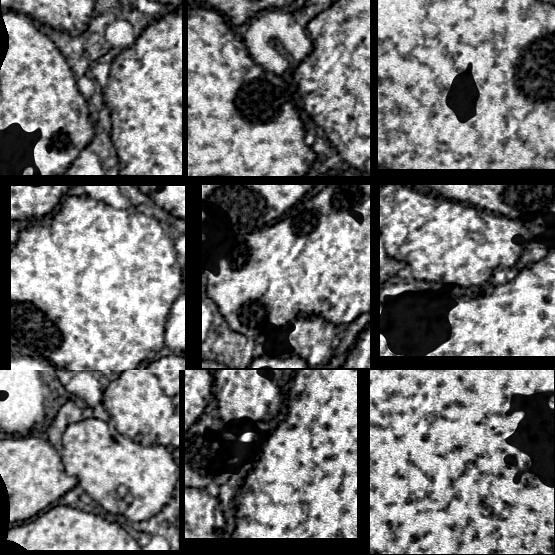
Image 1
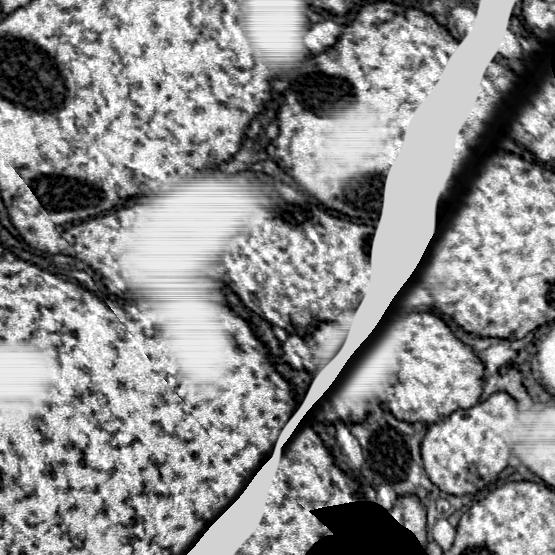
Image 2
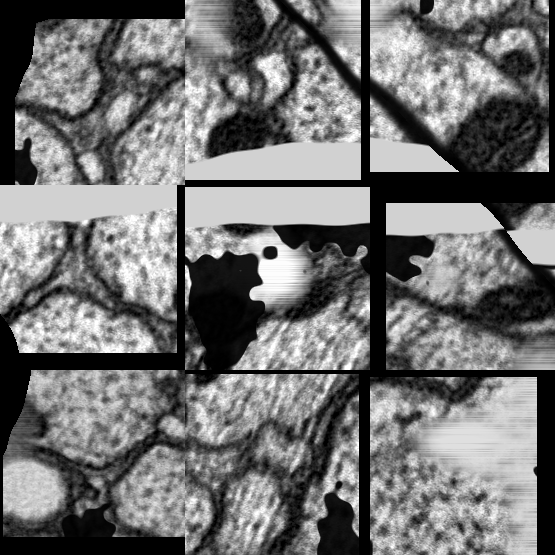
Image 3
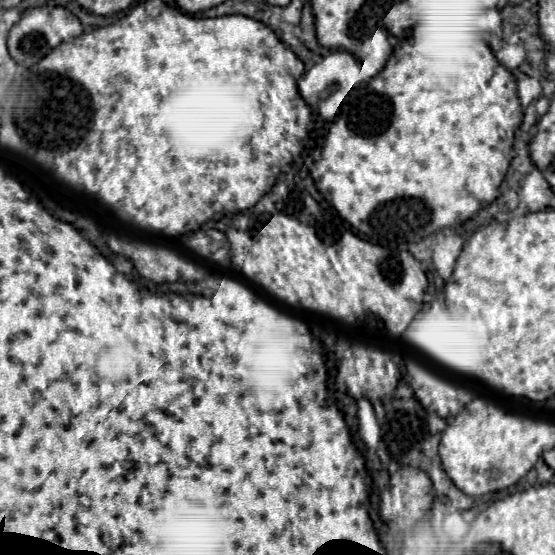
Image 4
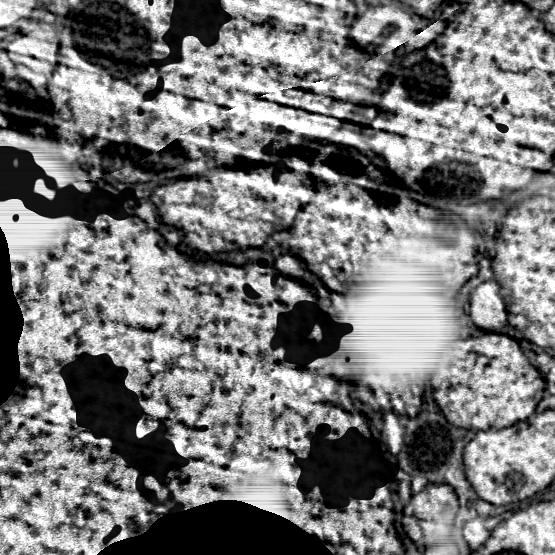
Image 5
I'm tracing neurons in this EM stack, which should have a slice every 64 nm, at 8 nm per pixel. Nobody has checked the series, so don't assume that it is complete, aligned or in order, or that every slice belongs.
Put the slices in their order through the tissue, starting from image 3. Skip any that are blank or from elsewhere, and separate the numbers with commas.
3, 2, 5, 1, 4

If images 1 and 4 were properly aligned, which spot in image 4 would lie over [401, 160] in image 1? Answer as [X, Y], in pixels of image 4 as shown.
[205, 208]

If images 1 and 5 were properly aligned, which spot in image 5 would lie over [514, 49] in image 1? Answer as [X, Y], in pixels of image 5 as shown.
[152, 20]

